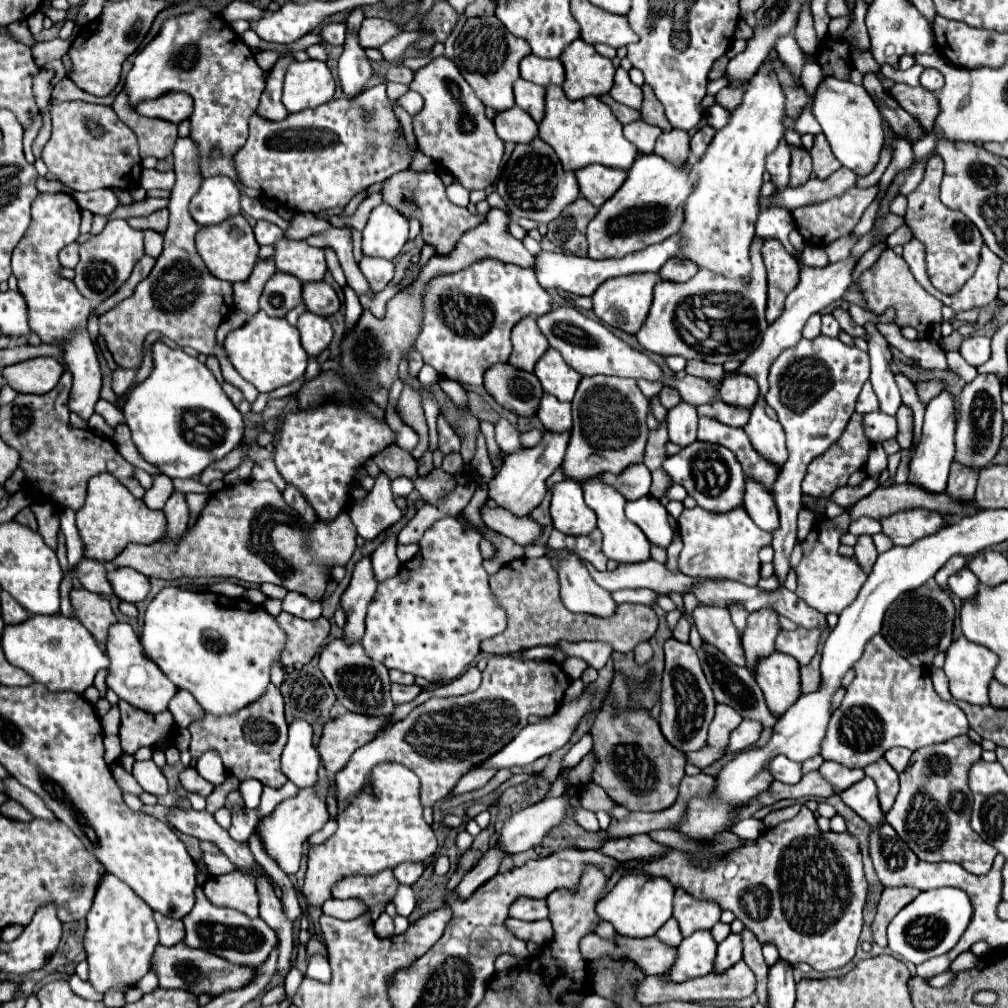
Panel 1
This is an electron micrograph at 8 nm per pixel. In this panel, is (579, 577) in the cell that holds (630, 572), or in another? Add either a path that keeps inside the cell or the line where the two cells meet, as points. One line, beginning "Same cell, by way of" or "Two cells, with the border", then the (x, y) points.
Two cells, with the border (585, 562), (592, 579), (598, 585), (604, 587), (605, 590), (611, 592)

